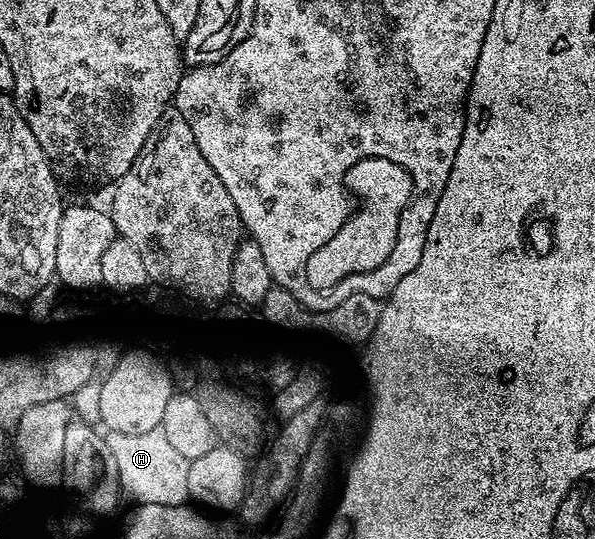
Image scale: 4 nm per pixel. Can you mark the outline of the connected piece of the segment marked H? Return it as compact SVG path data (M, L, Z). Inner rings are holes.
M163 430L149 433L110 432L106 436L109 453L117 465L117 477L122 494L136 504L173 505L178 507L188 502L189 461L169 445L169 437Z

